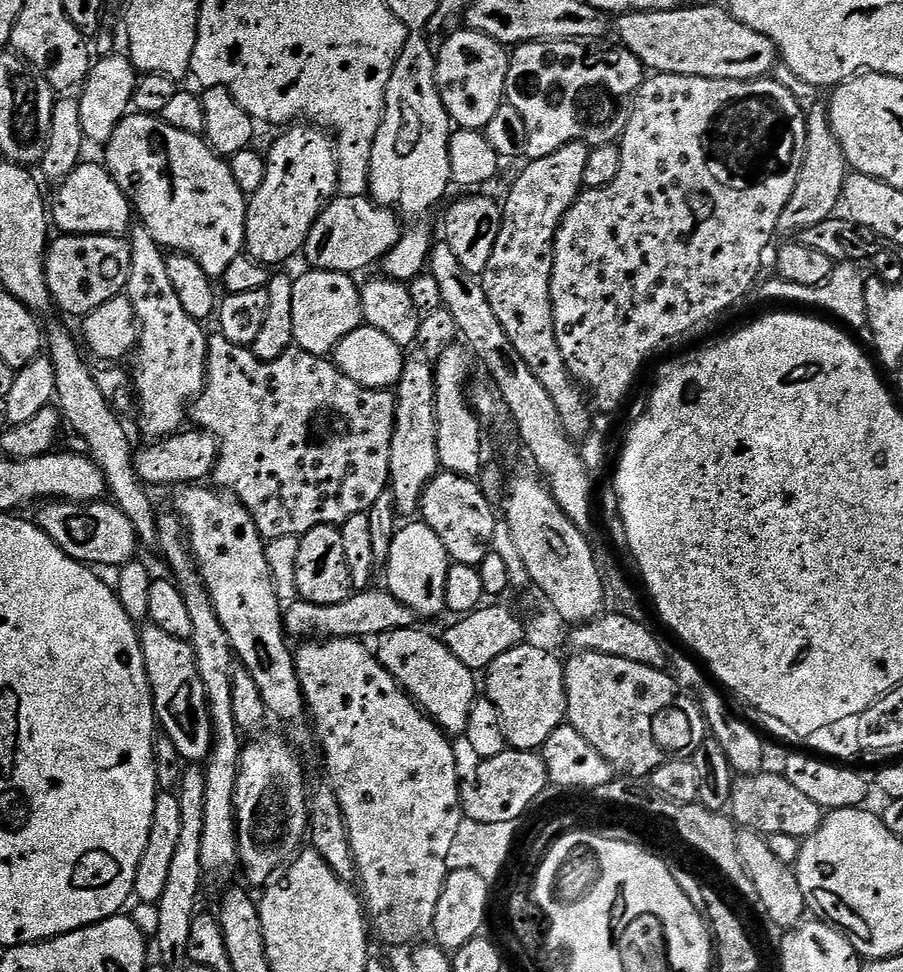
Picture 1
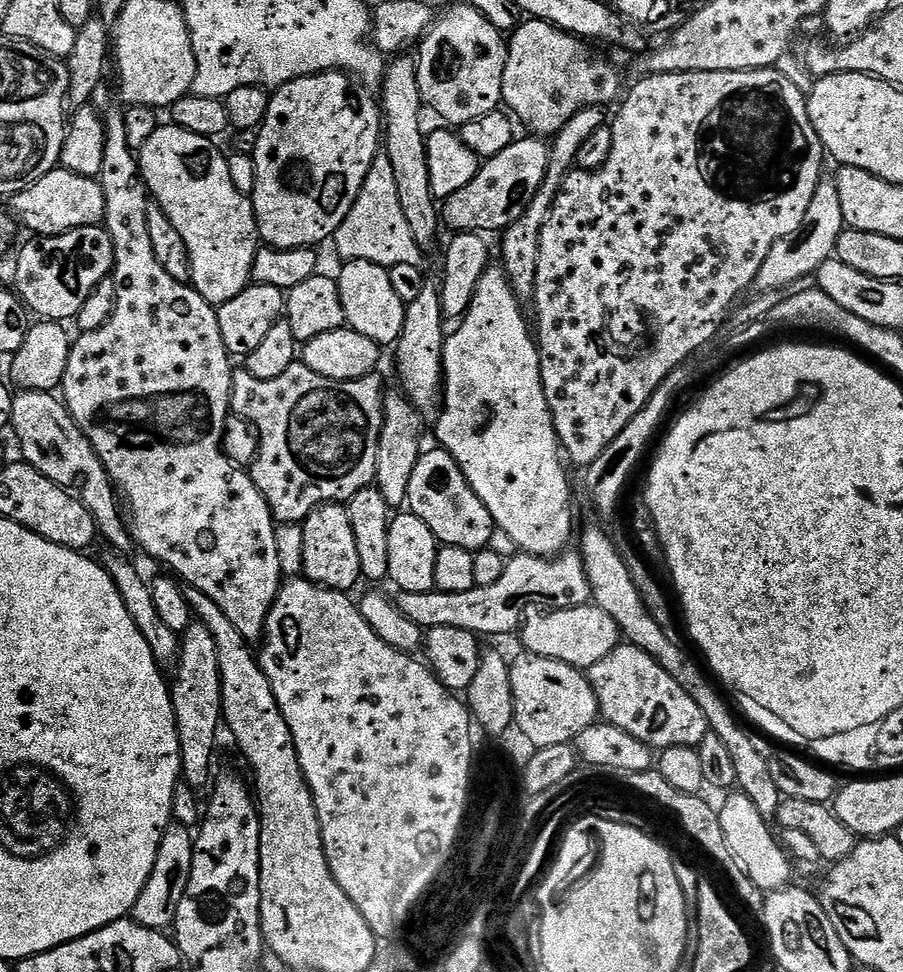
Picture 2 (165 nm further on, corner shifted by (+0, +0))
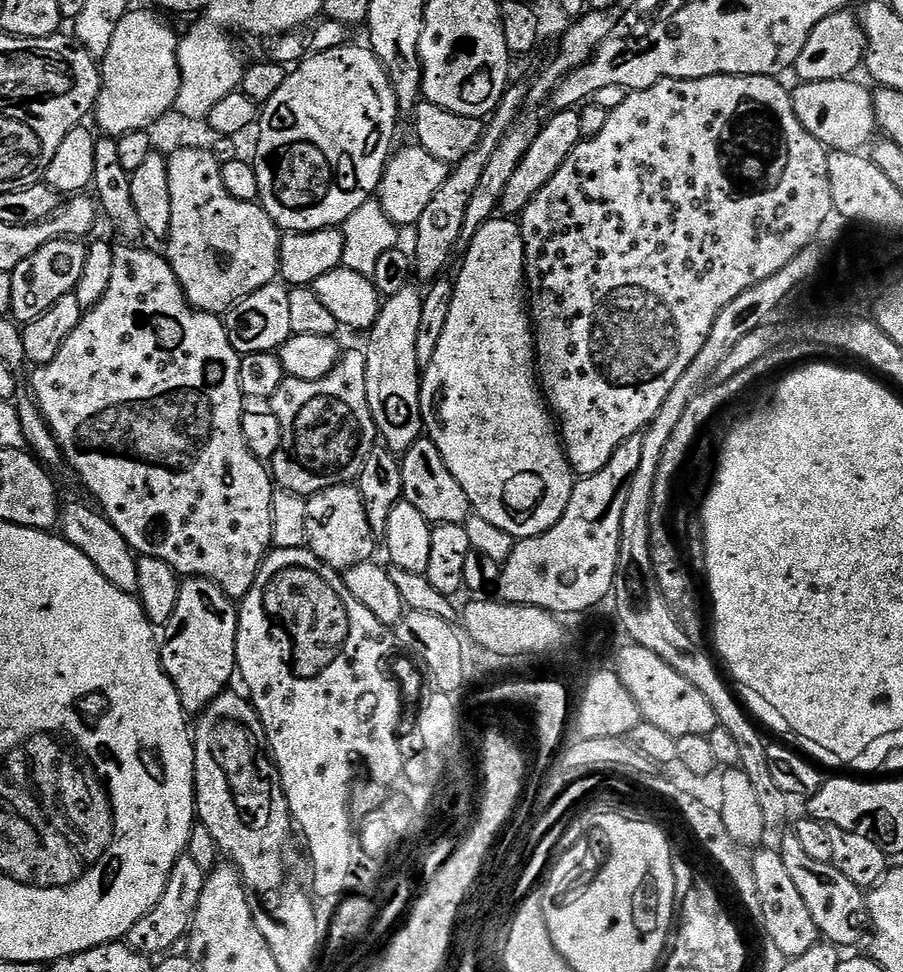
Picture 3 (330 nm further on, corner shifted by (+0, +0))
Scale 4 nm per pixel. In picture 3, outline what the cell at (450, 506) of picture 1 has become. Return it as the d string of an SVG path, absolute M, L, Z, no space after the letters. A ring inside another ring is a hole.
M427 438L416 440L414 446L410 446L407 452L403 453L400 469L404 483L403 499L408 500L410 506L414 506L414 510L418 510L418 514L426 517L429 524L433 526L437 524L464 524L467 521L472 512L472 503L466 498L466 490L462 490L462 486L458 486L458 478L454 478L454 474L450 474L442 454L438 454L438 446L434 446L432 440Z

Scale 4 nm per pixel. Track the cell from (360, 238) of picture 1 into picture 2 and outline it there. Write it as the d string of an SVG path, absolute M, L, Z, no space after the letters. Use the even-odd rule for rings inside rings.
M517 139L510 146L506 146L506 150L502 150L502 154L483 161L474 182L470 182L470 186L466 186L466 190L458 190L458 194L443 201L442 220L447 227L448 224L452 227L453 233L479 232L489 234L488 232L496 232L496 234L500 234L511 224L518 222L518 218L522 218L522 214L526 214L526 206L530 206L530 202L534 202L534 194L538 194L538 190L546 178L550 151L549 145L543 139L528 139L532 140Z

